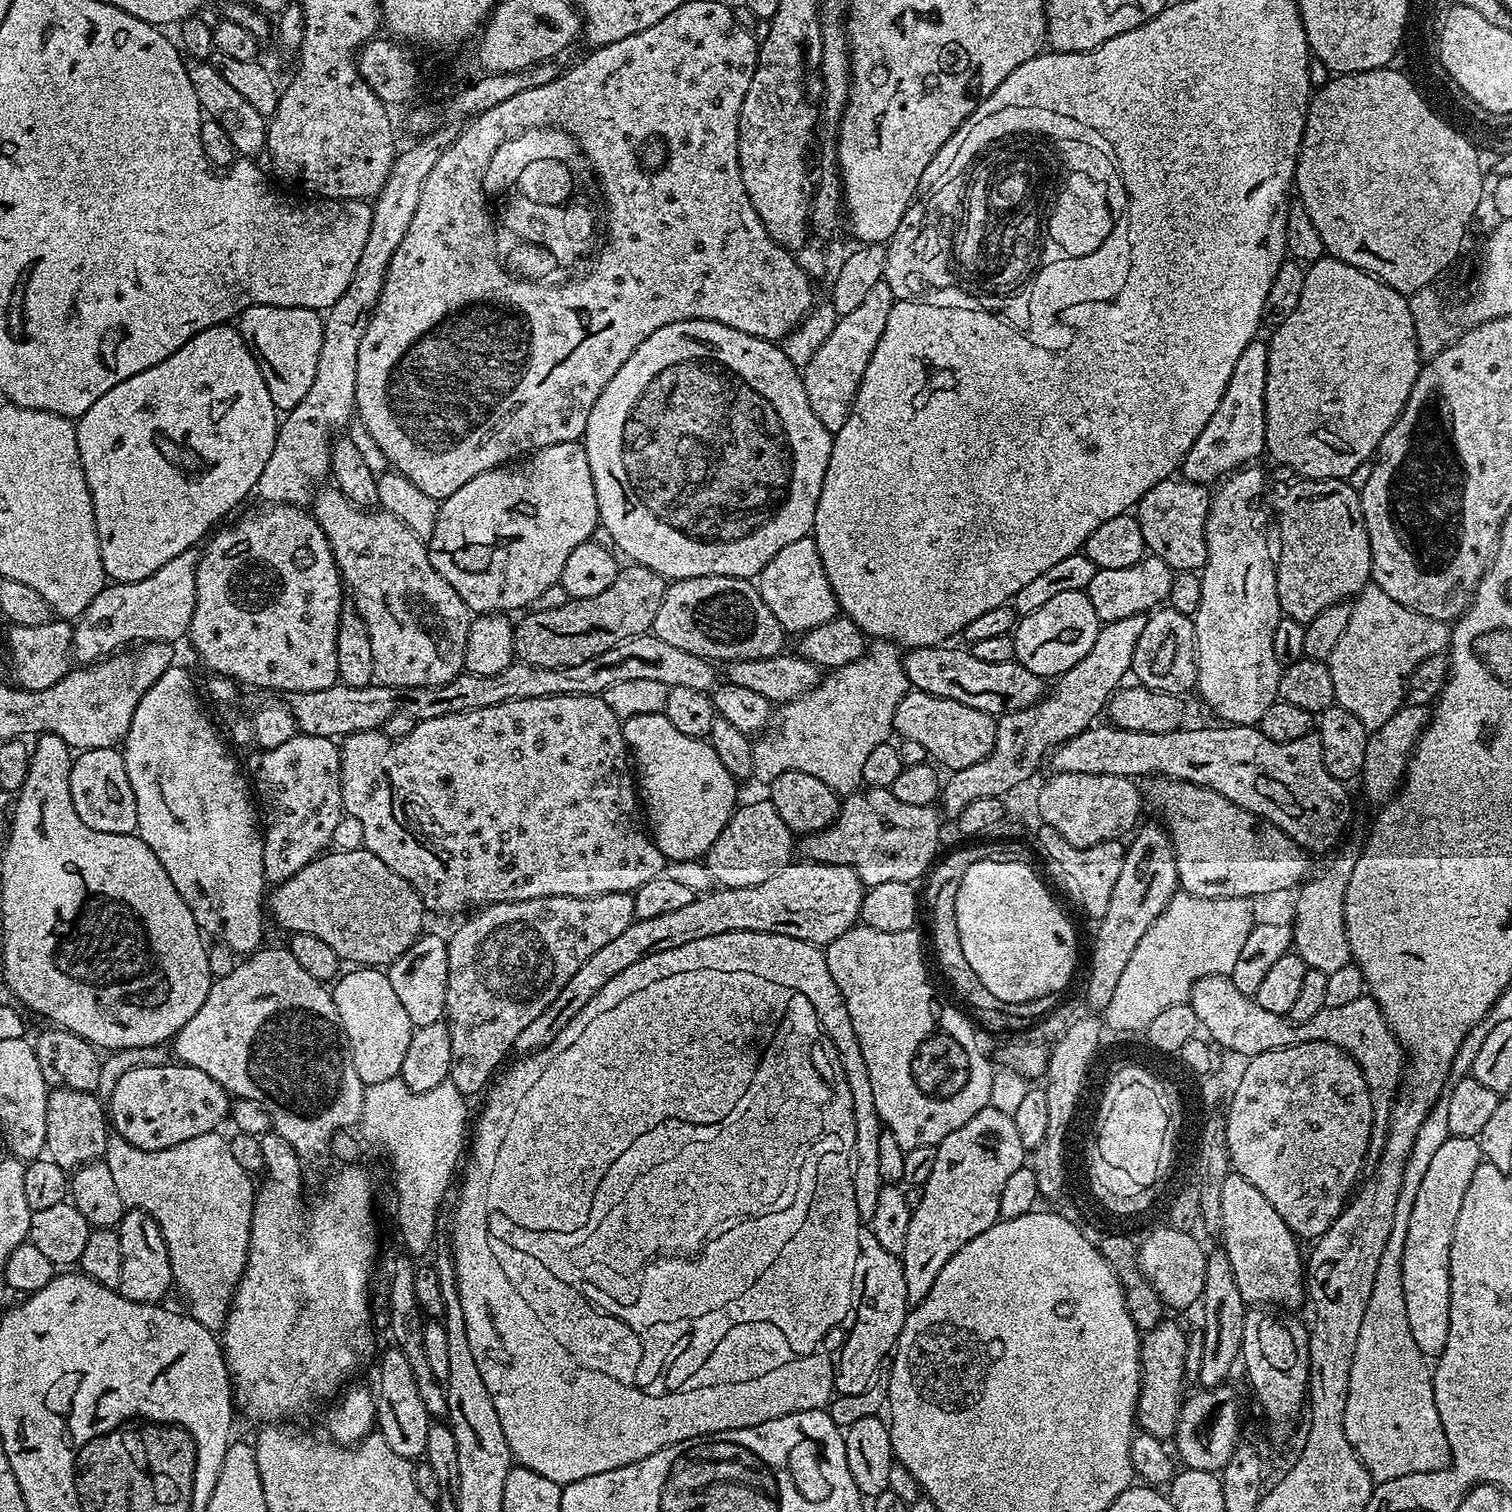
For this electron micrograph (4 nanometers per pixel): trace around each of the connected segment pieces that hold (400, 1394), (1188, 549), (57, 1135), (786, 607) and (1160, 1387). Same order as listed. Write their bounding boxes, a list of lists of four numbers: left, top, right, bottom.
[[374,1350,430,1461],[1134,478,1210,573],[44,1088,110,1170],[758,535,838,633],[1136,1322,1187,1442]]

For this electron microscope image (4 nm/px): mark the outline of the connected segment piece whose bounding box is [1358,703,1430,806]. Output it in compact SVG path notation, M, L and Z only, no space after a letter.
M1405 703L1382 726L1371 729L1368 741L1366 742L1366 759L1362 761L1362 770L1358 777L1358 784L1364 787L1364 792L1376 803L1376 806L1383 805L1396 795L1408 770L1408 761L1412 758L1412 749L1424 727L1428 724L1430 712L1422 705L1410 705Z

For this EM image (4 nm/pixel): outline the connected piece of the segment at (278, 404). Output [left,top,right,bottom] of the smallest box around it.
[238,304,324,414]

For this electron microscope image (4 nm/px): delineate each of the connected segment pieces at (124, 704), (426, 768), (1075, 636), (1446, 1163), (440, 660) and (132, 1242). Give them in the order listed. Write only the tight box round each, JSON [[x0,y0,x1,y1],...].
[[8,642,174,750],[340,695,666,912],[1012,591,1100,678],[1402,1135,1482,1358],[310,488,470,690],[118,1208,173,1304]]

